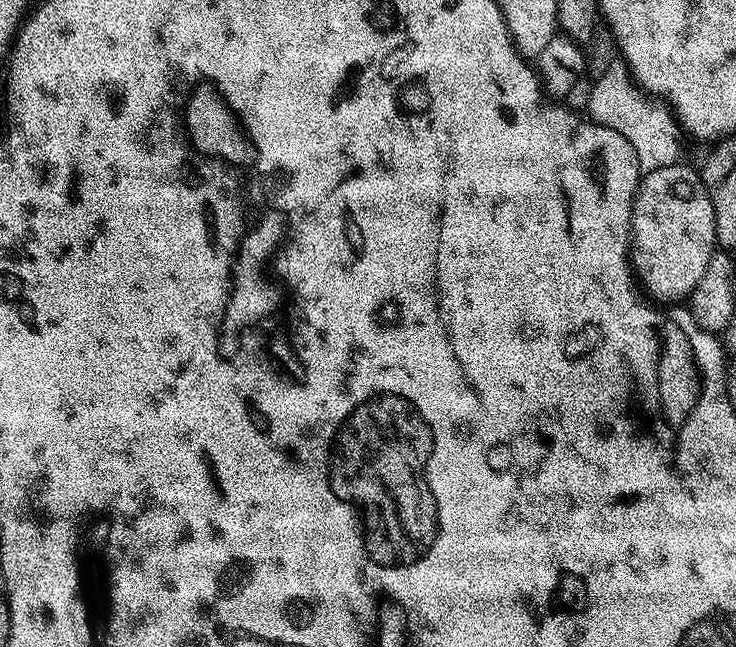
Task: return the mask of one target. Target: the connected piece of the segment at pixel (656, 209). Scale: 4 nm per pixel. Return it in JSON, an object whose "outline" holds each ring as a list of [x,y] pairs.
{"outline":[[[684,163],[643,173],[632,200],[630,267],[639,287],[664,306],[689,299],[718,251],[710,194],[699,171]]]}

